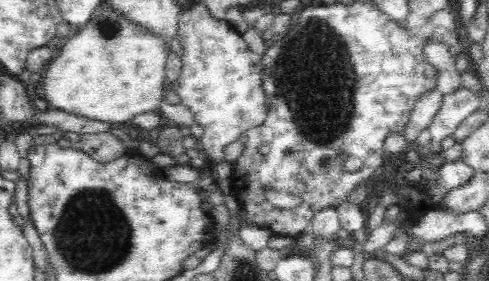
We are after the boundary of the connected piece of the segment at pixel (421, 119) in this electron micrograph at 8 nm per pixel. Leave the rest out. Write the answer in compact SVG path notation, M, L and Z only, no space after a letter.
M438 90L422 94L421 98L417 99L410 120L401 133L409 146L415 146L416 138L419 134L428 131L431 122L433 122L439 111L441 102L442 94Z

